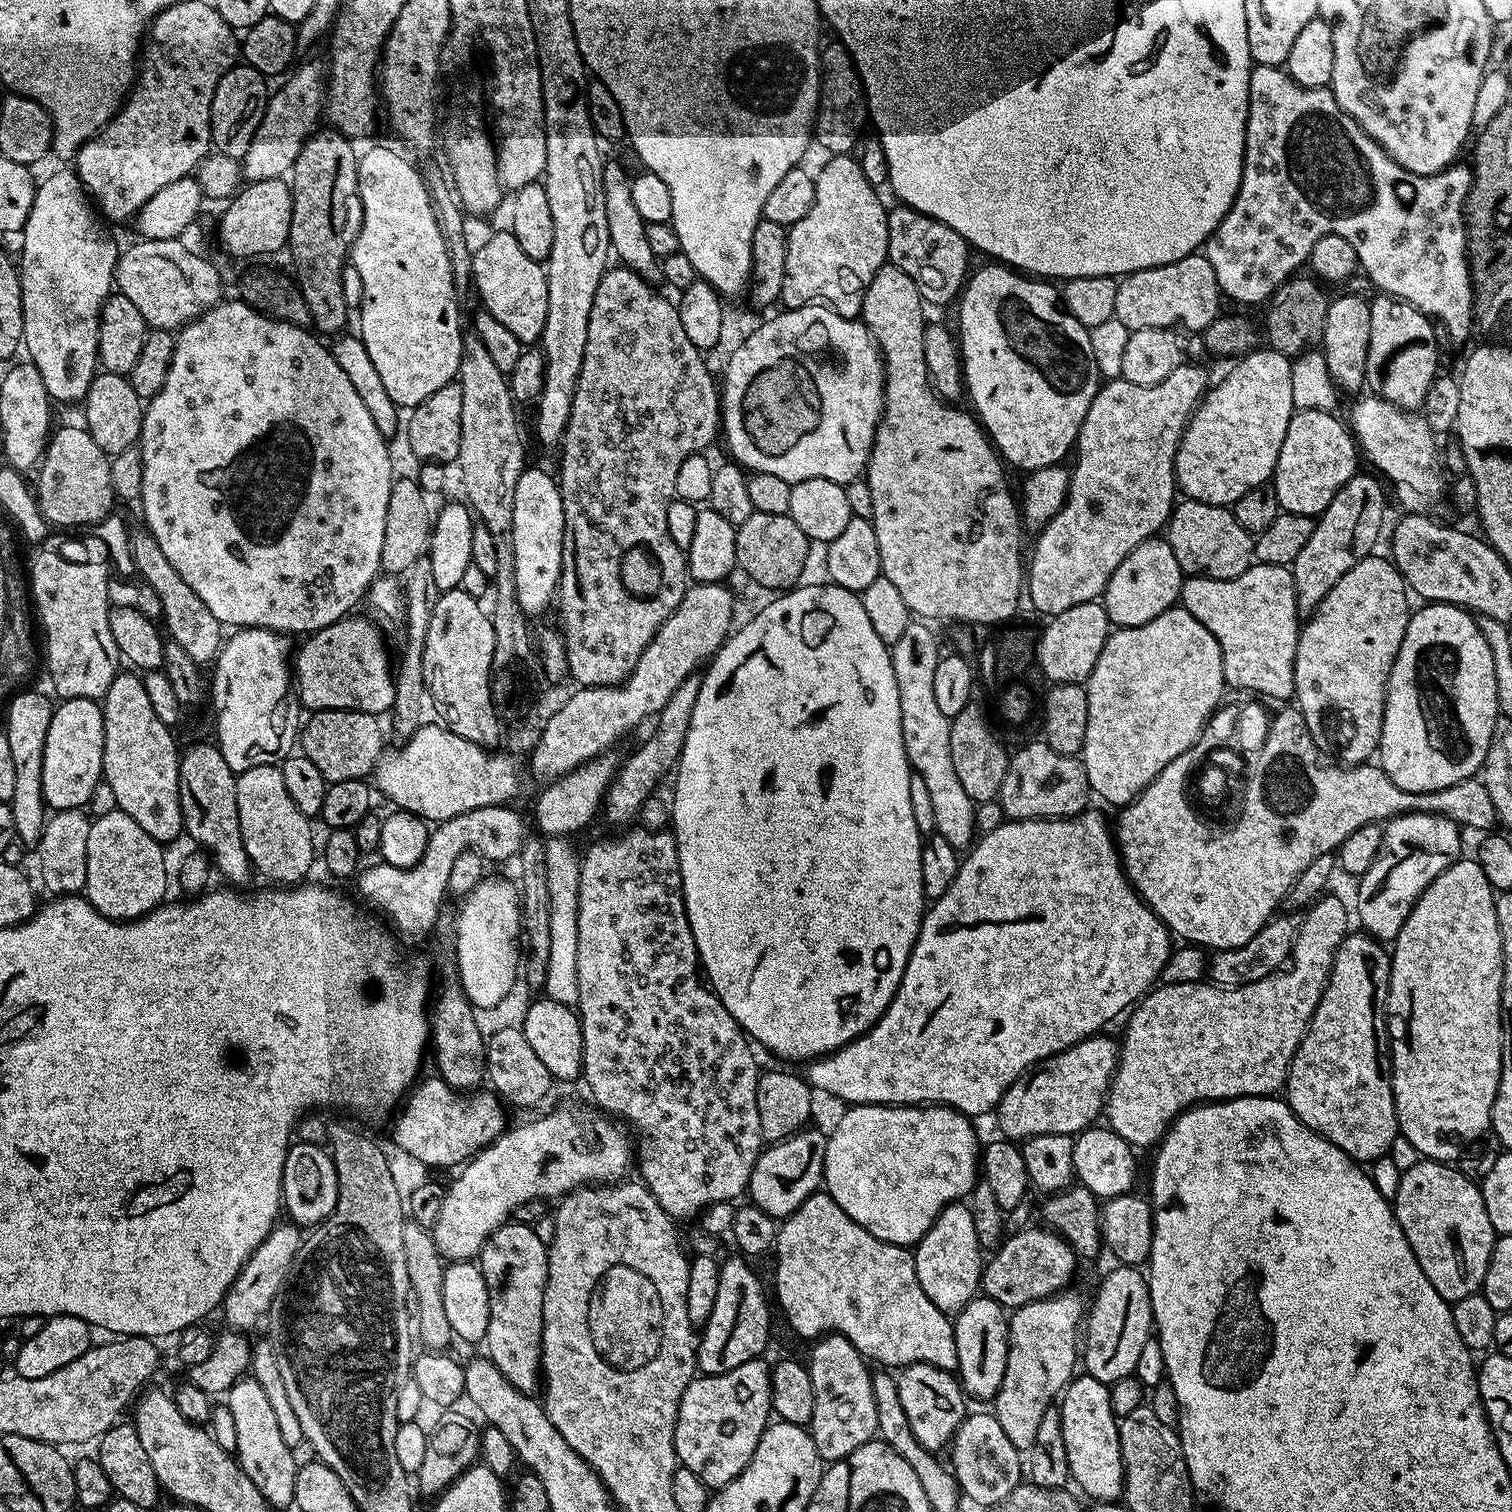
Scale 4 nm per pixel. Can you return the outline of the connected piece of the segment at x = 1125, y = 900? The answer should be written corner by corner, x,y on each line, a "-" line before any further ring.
1085,810
1079,816
1069,816
1067,820
1008,820
1002,826
998,826
998,830
990,830
983,833
971,845
970,851
960,861
960,869
954,878
954,882
950,886
950,890
946,890
946,894
942,894
942,898
931,901
930,907
925,911
920,921
920,932
916,936
916,945
912,947
910,958
906,962
906,970
902,974
902,982
898,986
898,990
894,994
894,998
888,1004
888,1008
880,1016
880,1021
874,1027
868,1029
863,1036
856,1040
851,1040
848,1044
837,1048
835,1052
821,1056
807,1065
808,1074
806,1080
817,1093
829,1092
832,1096
837,1096
840,1100
845,1100
845,1105
855,1106
857,1104
890,1104
893,1106
943,1106
952,1108
955,1112
960,1112
969,1118
977,1118
983,1112
991,1113
996,1105
1000,1103
1002,1094
1006,1094
1008,1087
1014,1083
1023,1072
1032,1067
1033,1064
1040,1063
1041,1060
1050,1058
1054,1054
1064,1052
1070,1046
1074,1046
1080,1040
1087,1040
1088,1037
1097,1035
1115,1016
1123,1017
1160,980
1160,971
1166,966
1168,956
1174,950
1174,940
1170,935
1167,926
1162,923
1158,917
1152,912
1152,908
1133,888
1128,876
1124,873
1122,857
1118,851
1117,841
1114,839
1113,829
1104,821
1104,816
1100,812
1092,812
1093,810

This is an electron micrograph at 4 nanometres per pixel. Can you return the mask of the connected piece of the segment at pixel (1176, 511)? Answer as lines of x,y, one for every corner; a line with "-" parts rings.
1181,499
1173,507
1166,525
1166,539
1185,577
1205,576
1211,580
1233,580
1254,563
1253,533
1238,526
1231,507

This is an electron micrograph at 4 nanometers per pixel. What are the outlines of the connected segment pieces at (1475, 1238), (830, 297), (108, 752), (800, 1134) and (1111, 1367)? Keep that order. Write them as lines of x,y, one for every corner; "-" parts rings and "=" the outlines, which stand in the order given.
1421,1159
1400,1175
1394,1220
1410,1242
1424,1278
1442,1299
1455,1302
1481,1291
1497,1232
1475,1181
1453,1165
=
832,154
827,159
820,172
815,173
814,206
810,206
806,218
788,228
786,278
782,282
780,300
785,309
823,302
842,318
854,320
860,316
860,307
870,282
874,282
874,274
878,274
888,259
889,209
880,201
877,185
862,174
862,166
855,155
=
132,670
121,671
114,682
110,682
102,707
102,780
110,786
110,790
114,790
117,809
130,814
130,818
134,818
134,822
150,834
150,838
161,842
178,839
184,832
184,815
180,804
180,752
172,737
173,729
162,723
158,714
154,714
143,679
=
812,1126
805,1127
784,1140
769,1143
761,1151
752,1167
747,1191
751,1203
758,1205
762,1211
770,1214
777,1222
794,1214
794,1210
798,1210
798,1206
802,1206
806,1198
821,1191
824,1182
824,1159
827,1145
828,1136
=
1116,1266
1105,1278
1086,1312
1088,1341
1082,1344
1082,1368
1087,1375
1109,1386
1133,1375
1142,1346
1154,1336
1152,1303
1145,1273
1139,1267

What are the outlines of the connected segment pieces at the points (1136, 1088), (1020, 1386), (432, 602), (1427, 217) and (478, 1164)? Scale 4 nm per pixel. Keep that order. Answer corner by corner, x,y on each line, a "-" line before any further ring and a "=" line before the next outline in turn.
1332,895
1321,896
1307,909
1308,917
1300,920
1300,933
1292,947
1290,963
1273,976
1241,988
1226,988
1211,982
1161,983
1131,1009
1128,1025
1124,1028
1124,1041
1121,1039
1118,1044
1116,1073
1112,1075
1108,1099
1104,1102
1107,1127
1137,1149
1151,1149
1164,1139
1172,1121
1195,1105
1237,1100
1240,1096
1270,1096
1285,1087
1288,1067
1292,1065
1294,1054
1328,984
1334,954
1350,932
1349,905
1347,908
=
1065,1290
1044,1300
1030,1302
1011,1313
1008,1321
1008,1357
1006,1358
1006,1374
1002,1378
1002,1386
994,1401
995,1415
1001,1418
1007,1416
1032,1416
1030,1424
1033,1429
1042,1422
1042,1414
1053,1403
1052,1395
1059,1393
1073,1379
1078,1368
1078,1348
1072,1343
1076,1340
1076,1327
1081,1327
1082,1317
1086,1312
1086,1304
1072,1293
=
427,558
416,563
407,573
406,579
408,579
408,584
406,580
408,642
404,646
404,658
400,664
398,662
398,671
394,676
396,697
390,709
392,728
400,735
401,741
411,738
422,726
435,724
438,720
438,705
436,699
432,697
428,677
424,674
424,643
426,642
426,630
430,626
430,614
434,610
441,592
438,590
438,586
434,586
434,573
430,571
430,562
=
1256,64
1250,74
1250,90
1248,91
1248,121
1246,122
1246,134
1244,135
1244,169
1240,179
1240,189
1226,214
1222,218
1208,239
1202,245
1202,255
1214,266
1214,278
1218,278
1218,286
1225,297
1237,300
1240,304
1260,304
1269,299
1274,292
1297,270
1295,268
1305,267
1306,261
1311,257
1318,238
1337,236
1346,238
1350,246
1354,246
1356,259
1362,272
1368,275
1368,280
1377,289
1377,293
1393,296
1396,300
1405,300
1410,306
1414,306
1422,315
1429,318
1440,319
1439,327
1448,331
1448,336
1454,343
1460,344
1472,332
1474,325
1474,297
1472,294
1472,271
1468,268
1468,235
1464,229
1464,203
1468,197
1468,191
1472,185
1472,169
1467,163
1453,163
1432,176
1415,176
1395,160
1390,153
1334,98
1331,87
1326,88
1303,88
1294,82
1283,67
1271,68
1265,64
=
564,1104
537,1120
528,1120
517,1128
509,1127
494,1144
488,1145
467,1161
459,1169
460,1177
452,1185
447,1185
440,1217
430,1229
441,1256
448,1262
479,1257
486,1238
490,1238
494,1230
509,1223
512,1212
522,1206
522,1202
547,1201
548,1196
560,1198
575,1192
577,1188
623,1181
627,1177
624,1175
628,1172
628,1163
633,1163
634,1152
629,1137
628,1140
624,1137
625,1129
619,1126
615,1119
605,1118
595,1107

